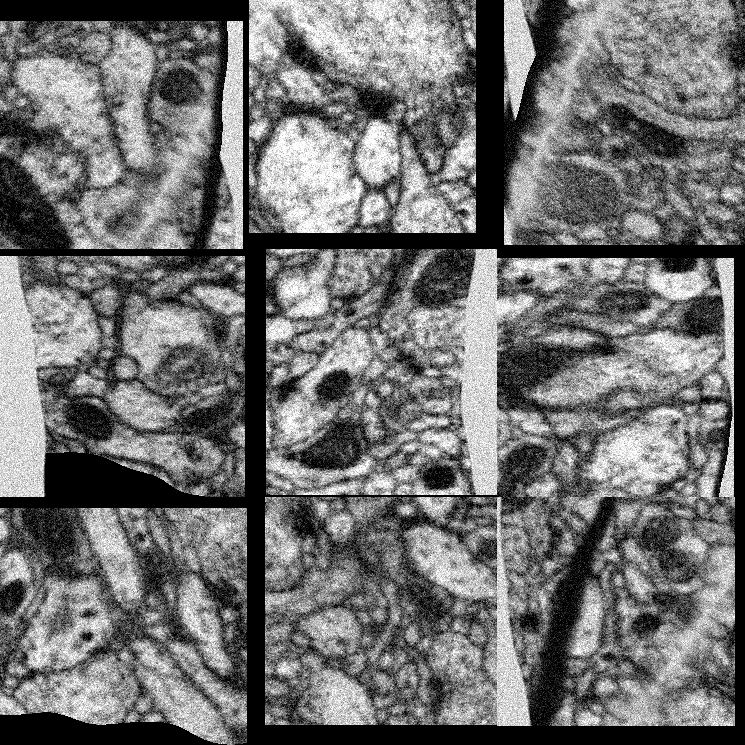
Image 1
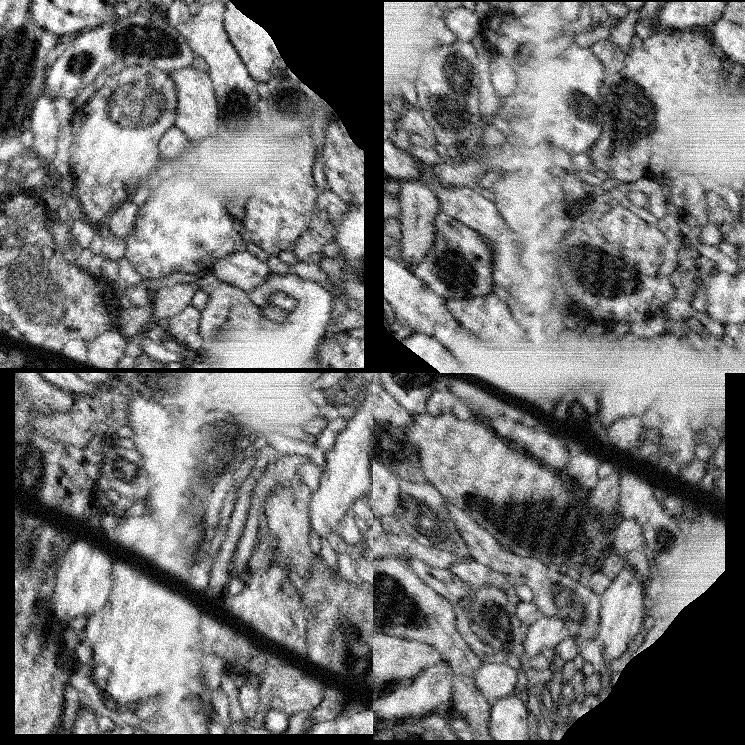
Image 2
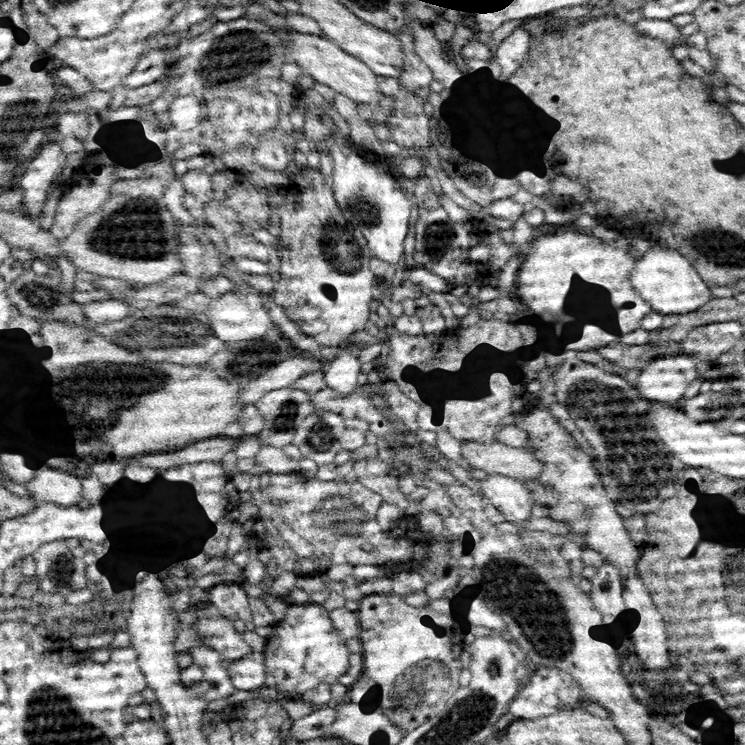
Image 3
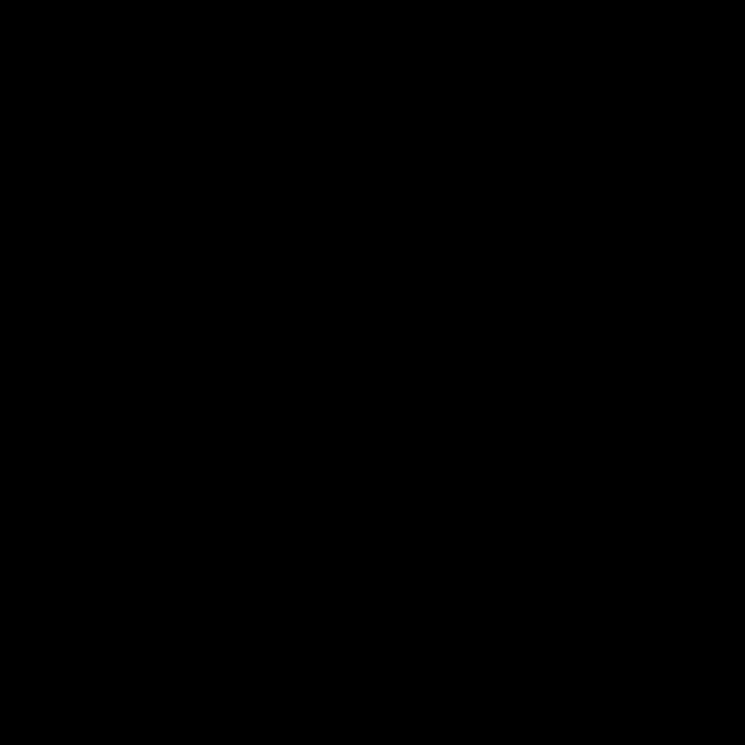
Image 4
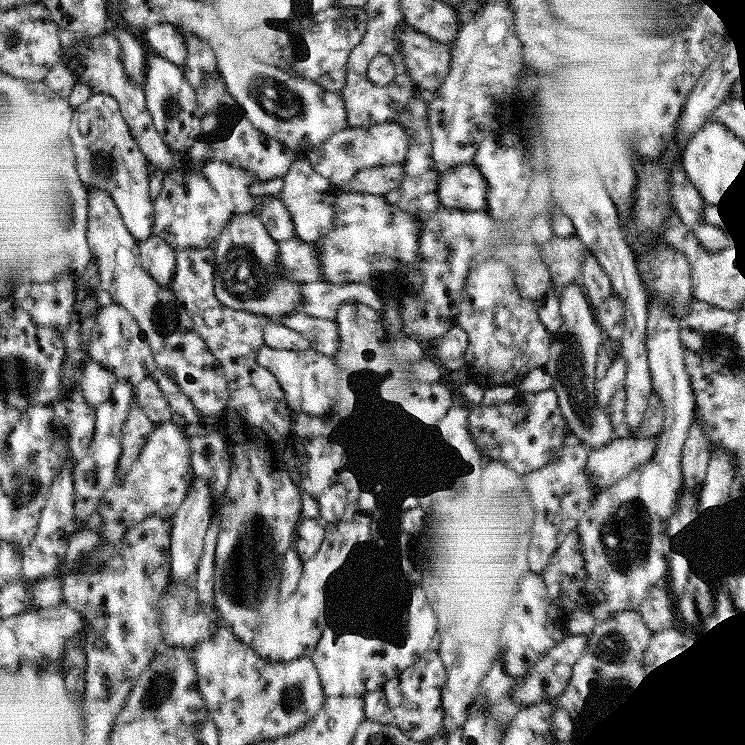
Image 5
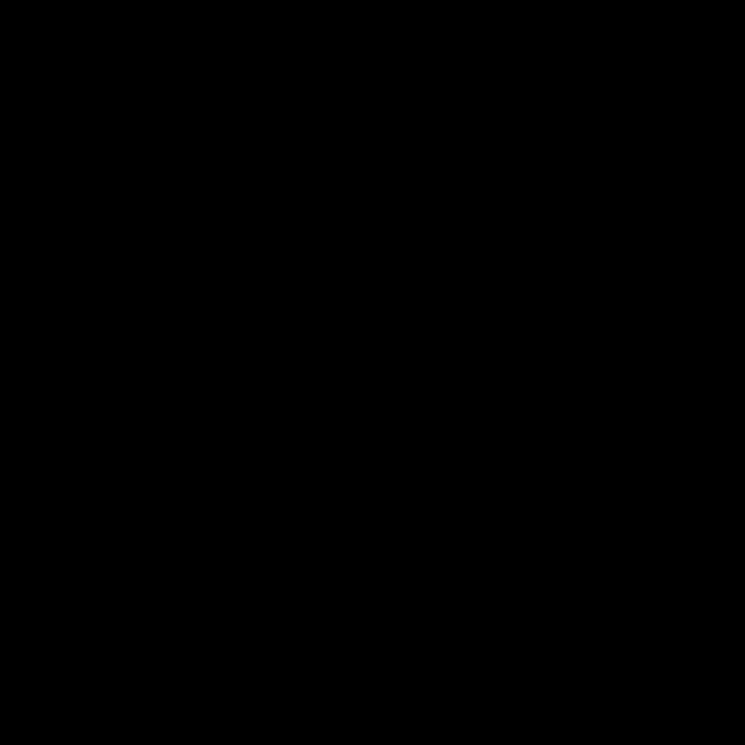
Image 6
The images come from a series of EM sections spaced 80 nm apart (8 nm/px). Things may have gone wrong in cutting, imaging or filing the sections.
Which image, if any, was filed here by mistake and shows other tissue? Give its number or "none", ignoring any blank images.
5

